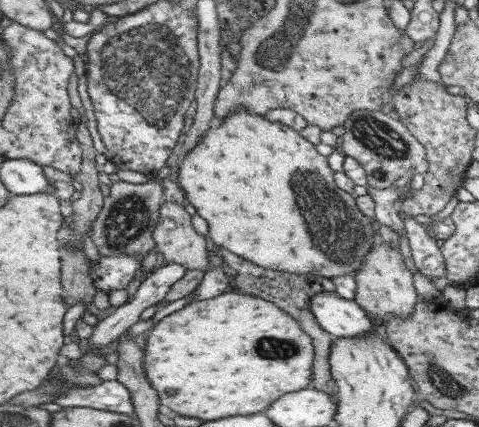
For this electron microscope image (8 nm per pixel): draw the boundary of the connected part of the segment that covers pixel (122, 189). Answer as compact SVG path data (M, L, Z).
M165 166L154 181L133 185L119 181L110 186L110 193L105 197L90 236L100 254L107 257L113 254L139 254L144 257L155 248L155 232L161 220L161 206L165 200L163 180L176 180L176 173L175 166Z

